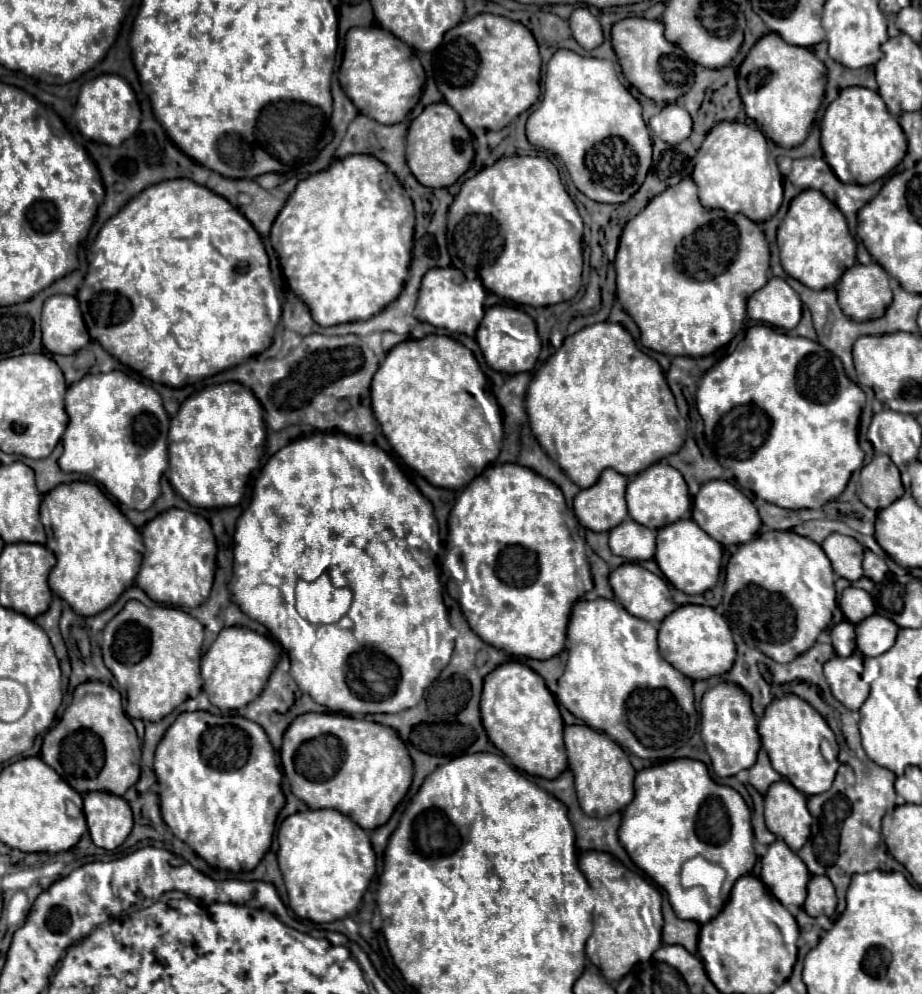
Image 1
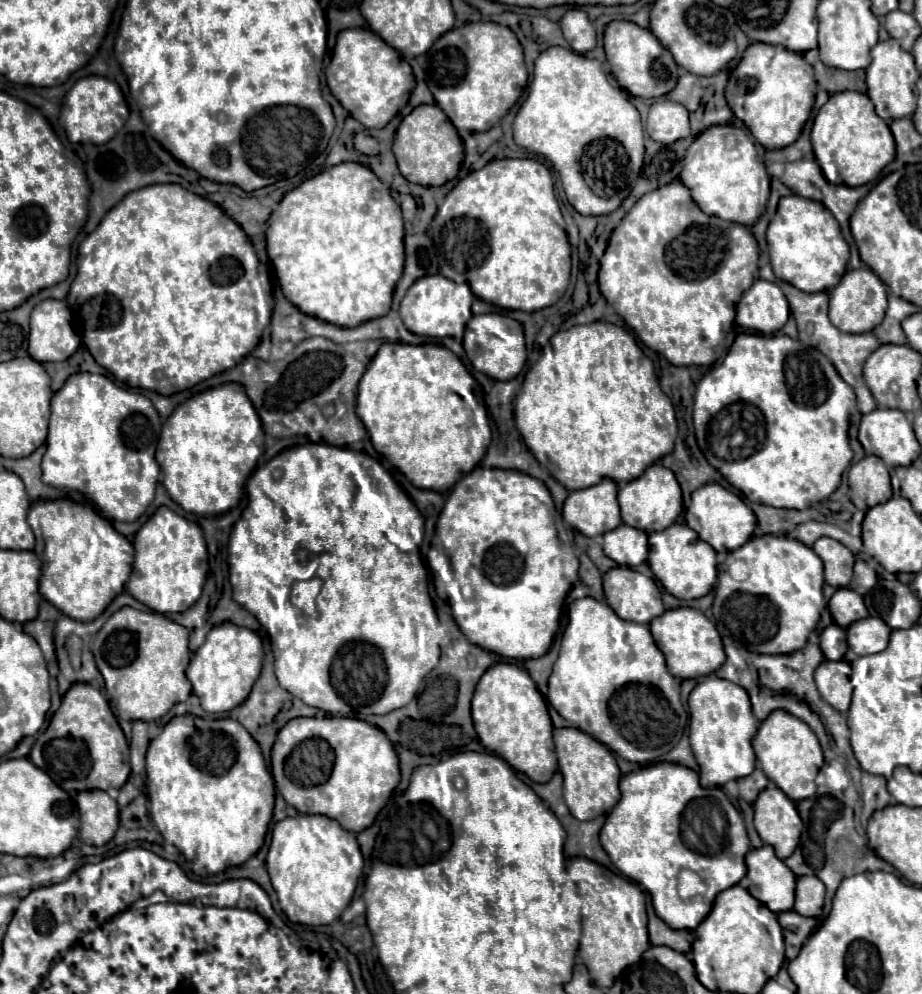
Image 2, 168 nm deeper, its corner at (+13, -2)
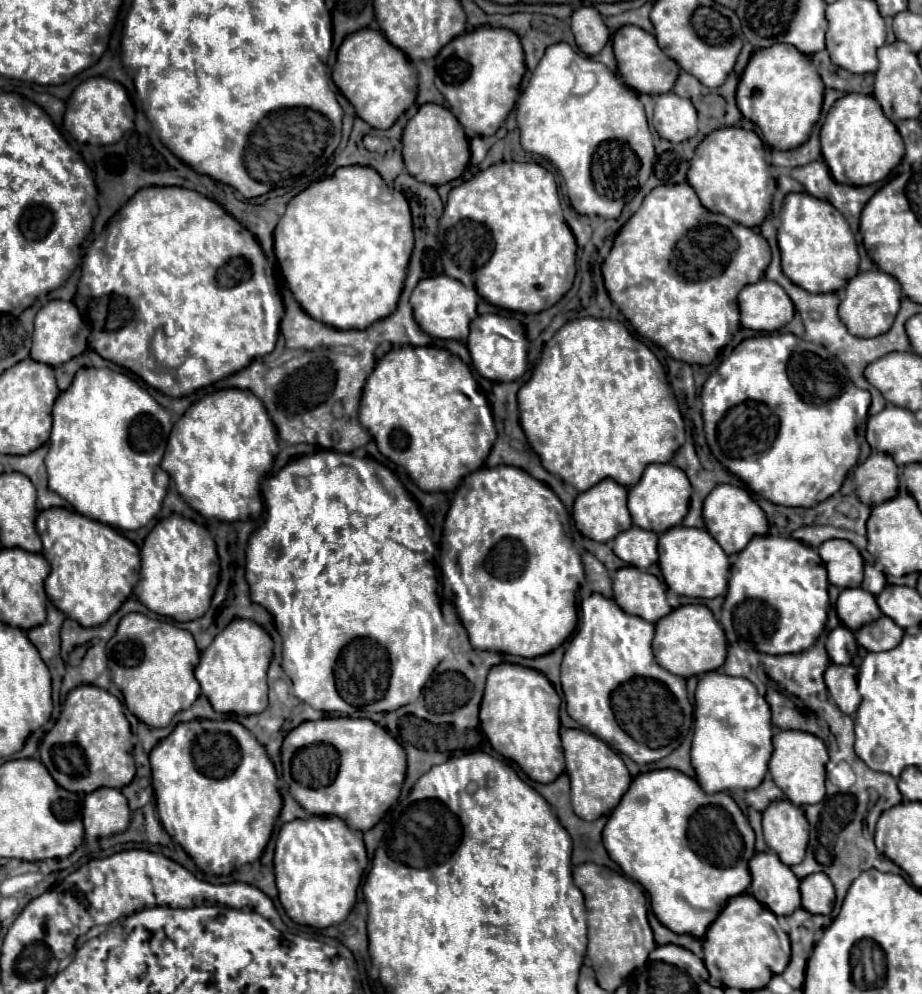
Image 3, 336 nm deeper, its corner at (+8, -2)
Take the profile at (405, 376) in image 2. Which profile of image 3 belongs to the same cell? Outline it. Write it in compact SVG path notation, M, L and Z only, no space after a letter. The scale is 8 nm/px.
M433 346L393 348L377 362L363 388L359 422L375 438L379 452L405 468L425 492L453 492L469 472L475 472L485 464L495 442L490 404L469 366L463 364L457 354Z

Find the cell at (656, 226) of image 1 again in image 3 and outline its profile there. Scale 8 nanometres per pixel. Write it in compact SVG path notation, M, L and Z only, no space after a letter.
M673 184L653 188L645 196L641 208L617 234L601 272L609 298L625 314L639 336L665 348L675 360L687 364L711 364L740 328L737 296L741 288L755 284L769 262L769 244L757 230L709 212L689 184Z

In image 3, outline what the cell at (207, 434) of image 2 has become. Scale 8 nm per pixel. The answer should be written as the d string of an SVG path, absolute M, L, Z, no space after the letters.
M223 390L213 396L204 396L199 402L191 404L189 410L175 422L165 456L161 460L161 468L175 480L179 494L205 518L217 518L223 522L247 520L251 516L261 514L261 492L259 484L263 476L271 470L273 458L277 456L277 430L263 410L261 402L247 390Z

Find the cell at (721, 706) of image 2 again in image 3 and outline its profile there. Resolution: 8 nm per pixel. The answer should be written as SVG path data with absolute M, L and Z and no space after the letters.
M714 670L699 678L695 690L694 702L694 734L690 756L693 768L697 772L697 782L707 794L715 792L731 792L731 790L749 790L761 784L767 774L767 762L771 758L773 746L773 724L771 712L763 696L757 694L757 688L747 678L733 678Z

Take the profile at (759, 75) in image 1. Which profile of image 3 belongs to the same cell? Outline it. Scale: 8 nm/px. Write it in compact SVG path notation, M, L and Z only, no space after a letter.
M773 44L753 52L737 86L737 106L747 120L761 128L769 146L791 150L809 138L811 128L819 120L823 90L821 76L805 54L791 44Z

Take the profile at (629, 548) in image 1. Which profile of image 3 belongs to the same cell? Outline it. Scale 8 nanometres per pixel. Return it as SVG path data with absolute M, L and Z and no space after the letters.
M631 526L629 530L615 536L613 552L623 562L645 570L657 562L657 534Z

